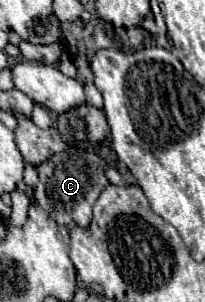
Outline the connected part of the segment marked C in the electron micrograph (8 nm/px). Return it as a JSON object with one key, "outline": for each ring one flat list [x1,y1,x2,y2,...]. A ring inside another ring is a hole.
{"outline":[[68,147,62,153,52,155,44,165,38,167,38,185,34,189,36,203,58,223,64,227,78,225,88,227,92,219,92,207,104,187,110,183,104,175,104,161,94,151,84,151,76,147]]}

